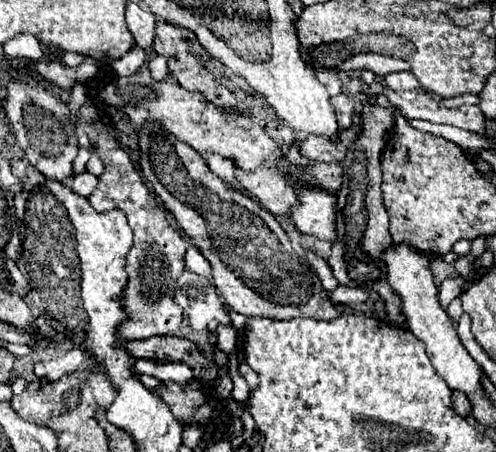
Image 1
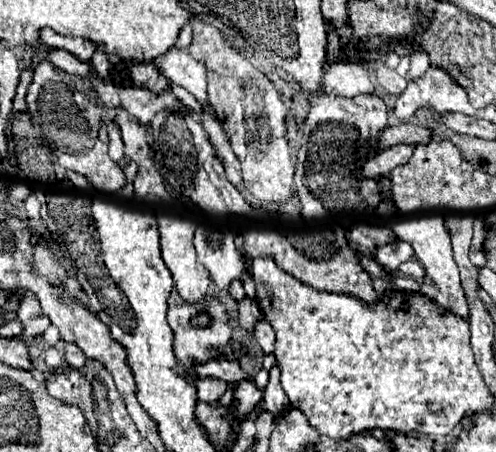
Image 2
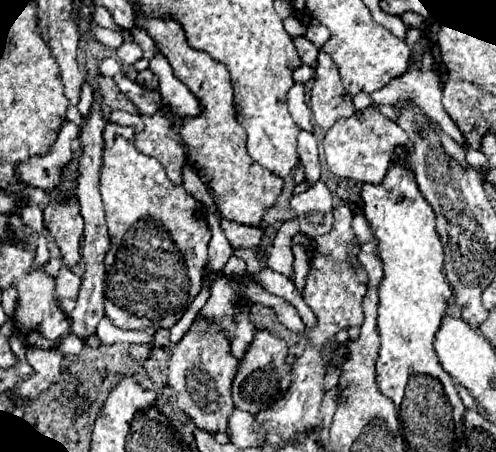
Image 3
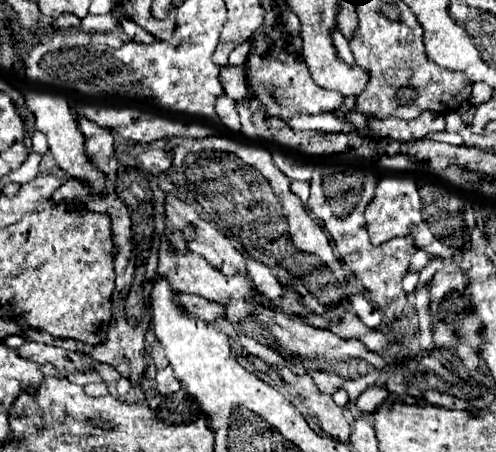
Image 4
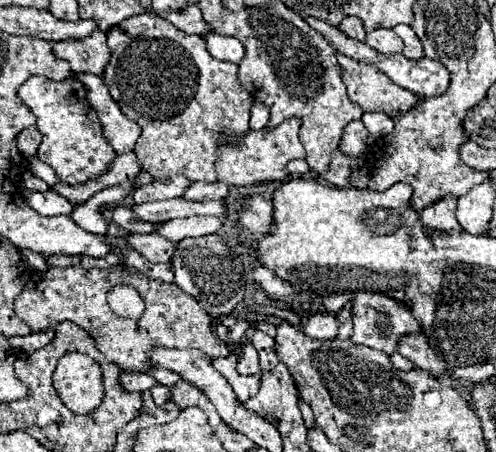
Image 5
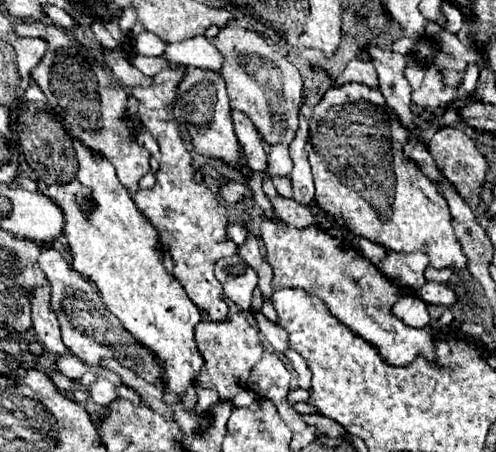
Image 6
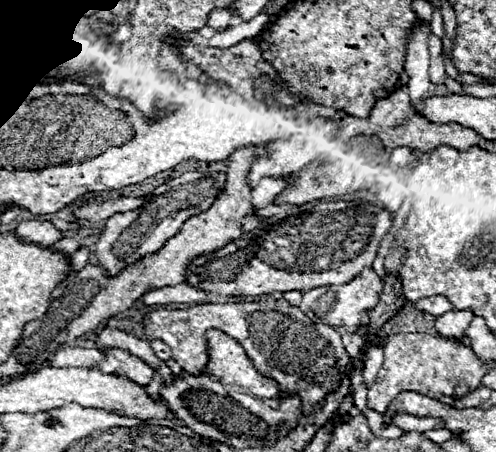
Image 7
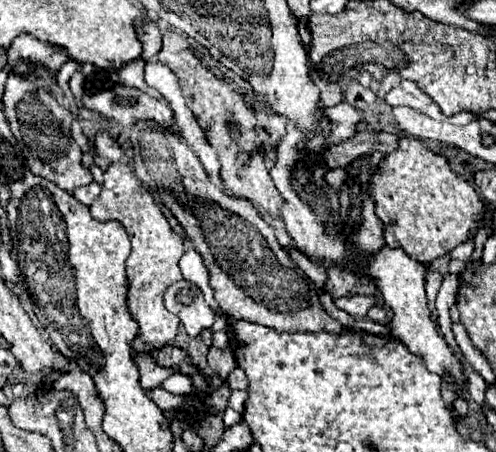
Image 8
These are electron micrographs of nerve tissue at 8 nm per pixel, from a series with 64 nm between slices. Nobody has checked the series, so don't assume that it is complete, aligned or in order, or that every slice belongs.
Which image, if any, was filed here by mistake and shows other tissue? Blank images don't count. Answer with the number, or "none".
5

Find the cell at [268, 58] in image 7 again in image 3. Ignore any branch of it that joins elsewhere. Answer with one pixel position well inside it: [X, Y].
[64, 223]

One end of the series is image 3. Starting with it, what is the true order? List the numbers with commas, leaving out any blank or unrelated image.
3, 6, 2, 8, 1, 4, 7

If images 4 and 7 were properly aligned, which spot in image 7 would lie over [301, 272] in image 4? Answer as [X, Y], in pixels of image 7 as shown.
[228, 258]

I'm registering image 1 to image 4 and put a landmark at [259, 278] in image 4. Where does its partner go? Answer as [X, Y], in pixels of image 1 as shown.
[238, 178]

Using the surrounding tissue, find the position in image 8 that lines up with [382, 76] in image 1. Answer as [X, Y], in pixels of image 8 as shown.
[382, 87]

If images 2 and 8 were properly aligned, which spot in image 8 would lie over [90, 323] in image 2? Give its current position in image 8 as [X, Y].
[58, 363]

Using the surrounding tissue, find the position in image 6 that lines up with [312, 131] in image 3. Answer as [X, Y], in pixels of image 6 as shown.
[273, 344]

